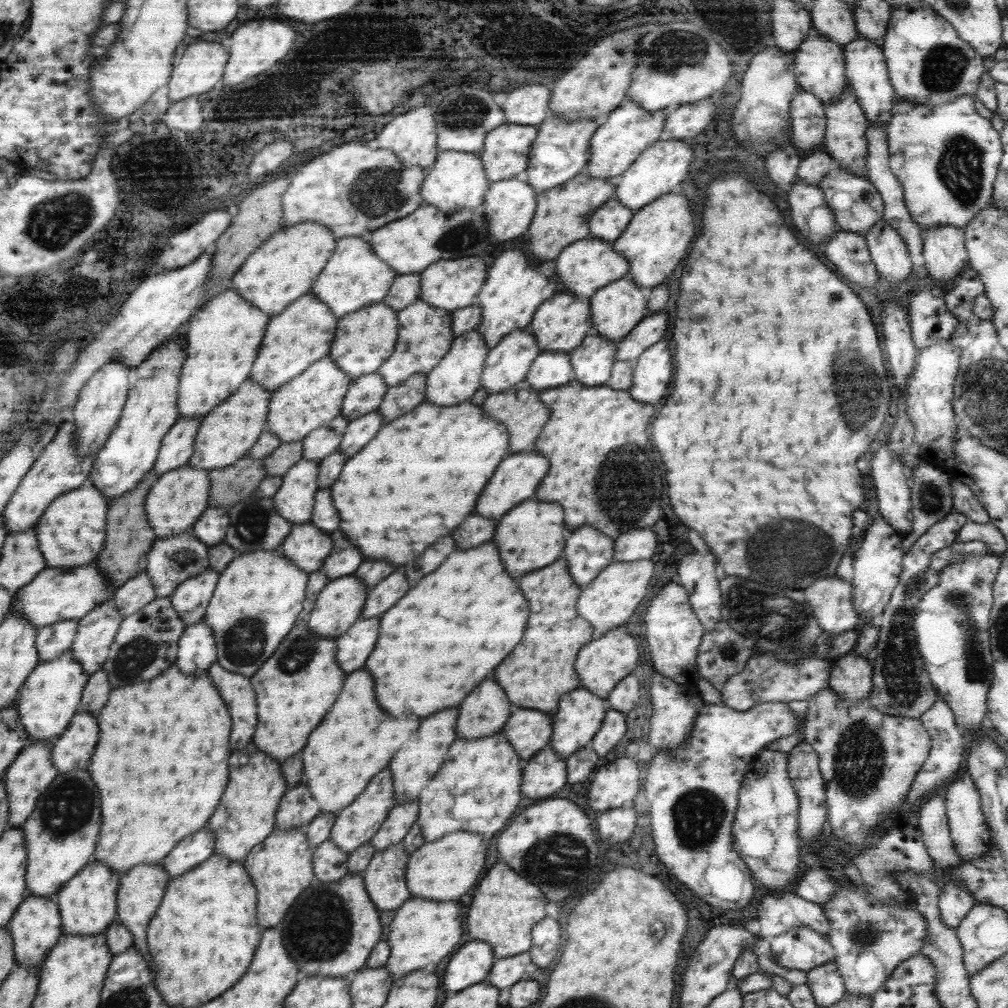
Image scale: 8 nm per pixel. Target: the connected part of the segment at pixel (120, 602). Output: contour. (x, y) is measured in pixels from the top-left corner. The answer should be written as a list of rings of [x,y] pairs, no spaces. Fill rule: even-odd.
[[[146,572],[126,580],[113,595],[112,602],[122,616],[130,616],[154,600],[156,592]]]

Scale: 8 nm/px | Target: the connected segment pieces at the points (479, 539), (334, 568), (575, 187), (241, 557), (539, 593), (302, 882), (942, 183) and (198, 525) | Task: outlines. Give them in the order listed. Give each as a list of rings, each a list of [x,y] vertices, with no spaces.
[[[474,512],[462,522],[462,532],[460,526],[452,532],[452,538],[458,548],[474,548],[484,542],[492,542],[492,536],[494,536],[492,520],[480,518]]]
[[[340,530],[329,534],[329,538],[334,548],[330,549],[328,557],[324,559],[324,564],[321,566],[322,570],[326,570],[328,580],[336,580],[336,578],[354,574],[364,560],[363,556],[358,554],[358,548],[354,548],[356,544],[350,546],[350,542],[346,542],[346,538]]]
[[[586,170],[570,178],[568,182],[556,188],[549,188],[536,195],[536,210],[524,236],[528,241],[530,258],[542,264],[547,260],[555,261],[568,244],[590,236],[588,219],[604,204],[610,194],[616,190],[616,182],[592,178]]]
[[[258,548],[252,554],[237,554],[219,573],[216,588],[203,616],[216,640],[218,664],[230,672],[251,677],[274,654],[278,644],[290,634],[294,624],[303,616],[307,582],[308,574],[286,560],[280,550]]]
[[[563,556],[544,568],[534,569],[524,578],[518,578],[518,588],[530,606],[528,628],[514,652],[498,664],[494,678],[506,692],[508,700],[512,704],[520,704],[518,708],[532,708],[553,716],[560,696],[576,690],[581,684],[574,672],[574,660],[578,650],[590,642],[592,626],[576,612],[581,587],[572,580]]]
[[[303,828],[292,830],[274,830],[261,843],[256,844],[243,860],[246,875],[256,886],[258,908],[258,926],[275,928],[280,926],[288,908],[294,900],[310,886],[315,877],[312,869],[314,847],[308,844]]]
[[[974,94],[960,95],[956,100],[942,105],[918,105],[895,96],[892,117],[887,124],[889,167],[902,183],[906,208],[912,219],[922,227],[922,238],[926,238],[928,227],[954,225],[960,229],[966,228],[974,215],[990,203],[1003,154],[1000,133],[989,119],[982,117],[974,108]]]
[[[207,507],[192,526],[193,536],[204,542],[207,547],[223,542],[230,522],[228,508]]]

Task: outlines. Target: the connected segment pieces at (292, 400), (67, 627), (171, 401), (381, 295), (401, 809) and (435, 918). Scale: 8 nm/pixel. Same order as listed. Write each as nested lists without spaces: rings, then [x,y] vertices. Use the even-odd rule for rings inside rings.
[[[329,355],[310,364],[302,374],[282,384],[271,394],[266,429],[276,434],[281,444],[302,440],[312,430],[328,424],[341,414],[342,402],[350,381],[348,374],[344,374]]]
[[[58,620],[36,631],[35,646],[40,661],[58,658],[69,652],[77,633],[78,620]]]
[[[176,338],[153,349],[148,358],[138,366],[138,379],[129,390],[122,416],[104,442],[104,448],[95,454],[92,471],[88,475],[92,486],[107,502],[134,490],[148,476],[156,462],[162,438],[178,420],[177,392],[186,348],[184,340]]]
[[[344,236],[336,240],[336,248],[326,267],[318,274],[315,284],[312,286],[311,293],[320,302],[324,302],[330,312],[336,316],[337,320],[346,316],[350,312],[356,312],[362,306],[376,304],[376,302],[383,302],[384,298],[388,295],[388,290],[394,281],[396,274],[394,270],[382,263],[374,252],[371,252],[370,244],[366,240],[358,236]]]
[[[417,800],[394,806],[381,824],[379,831],[370,840],[375,850],[380,852],[392,844],[400,843],[418,819],[418,813]]]
[[[411,896],[395,910],[387,938],[390,956],[384,965],[393,979],[410,974],[414,970],[430,969],[442,958],[454,953],[462,936],[462,919],[456,902],[454,900],[434,902]]]

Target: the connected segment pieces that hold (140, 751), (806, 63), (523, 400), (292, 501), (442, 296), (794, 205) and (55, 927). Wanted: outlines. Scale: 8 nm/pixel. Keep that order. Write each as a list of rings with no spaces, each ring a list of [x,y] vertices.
[[[172,664],[166,672],[150,680],[144,688],[144,684],[134,684],[128,688],[118,688],[112,692],[112,698],[108,704],[100,710],[98,716],[98,728],[100,728],[100,740],[96,744],[94,756],[90,760],[90,776],[94,784],[100,790],[102,798],[102,822],[100,822],[100,836],[98,844],[94,849],[91,860],[98,860],[100,864],[105,864],[114,873],[122,876],[132,868],[138,867],[139,864],[161,864],[162,859],[186,836],[198,832],[208,824],[208,818],[214,814],[214,808],[218,806],[222,792],[228,782],[228,756],[230,756],[230,746],[228,746],[228,736],[230,736],[230,716],[226,712],[226,706],[222,704],[222,698],[218,698],[218,690],[214,688],[210,676],[206,672],[200,672],[198,676],[194,674],[184,674],[176,664]]]
[[[811,30],[804,42],[800,43],[794,52],[792,52],[795,68],[795,80],[798,87],[802,87],[804,91],[814,94],[822,103],[828,105],[834,97],[844,93],[844,89],[848,87],[845,75],[845,56],[843,46],[828,39],[826,35]]]
[[[526,380],[514,384],[512,388],[508,388],[501,394],[489,395],[482,408],[484,408],[486,416],[494,418],[496,422],[500,422],[506,428],[506,432],[510,436],[510,441],[508,441],[510,452],[534,450],[534,440],[538,440],[540,430],[544,428],[544,424],[548,422],[548,417],[550,417],[550,410],[539,400],[539,392],[534,390]]]
[[[298,460],[282,477],[282,484],[272,497],[278,514],[293,526],[311,522],[315,494],[319,489],[318,465],[316,460]]]
[[[465,257],[457,260],[438,260],[419,273],[420,297],[426,304],[438,310],[452,310],[478,305],[478,294],[487,278],[484,260],[479,257]]]
[[[796,180],[788,192],[788,204],[790,204],[790,216],[792,216],[792,224],[794,228],[802,234],[802,236],[810,236],[810,228],[808,227],[808,218],[810,213],[817,206],[825,205],[825,196],[816,185],[808,185],[802,180]]]
[[[29,893],[22,900],[22,904],[16,908],[16,912],[5,928],[10,932],[12,942],[14,942],[14,956],[16,956],[17,966],[24,966],[24,968],[41,966],[46,960],[48,952],[52,950],[63,933],[62,916],[60,916],[55,898],[40,898],[40,896]]]

